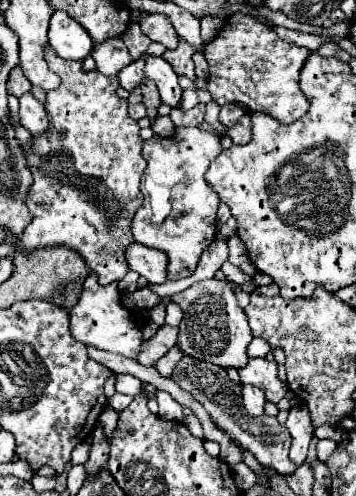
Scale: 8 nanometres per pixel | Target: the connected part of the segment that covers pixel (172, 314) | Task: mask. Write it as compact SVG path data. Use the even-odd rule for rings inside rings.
M176 302L166 304L166 324L178 326L180 320L182 320L182 310L178 308L178 304L176 304Z

